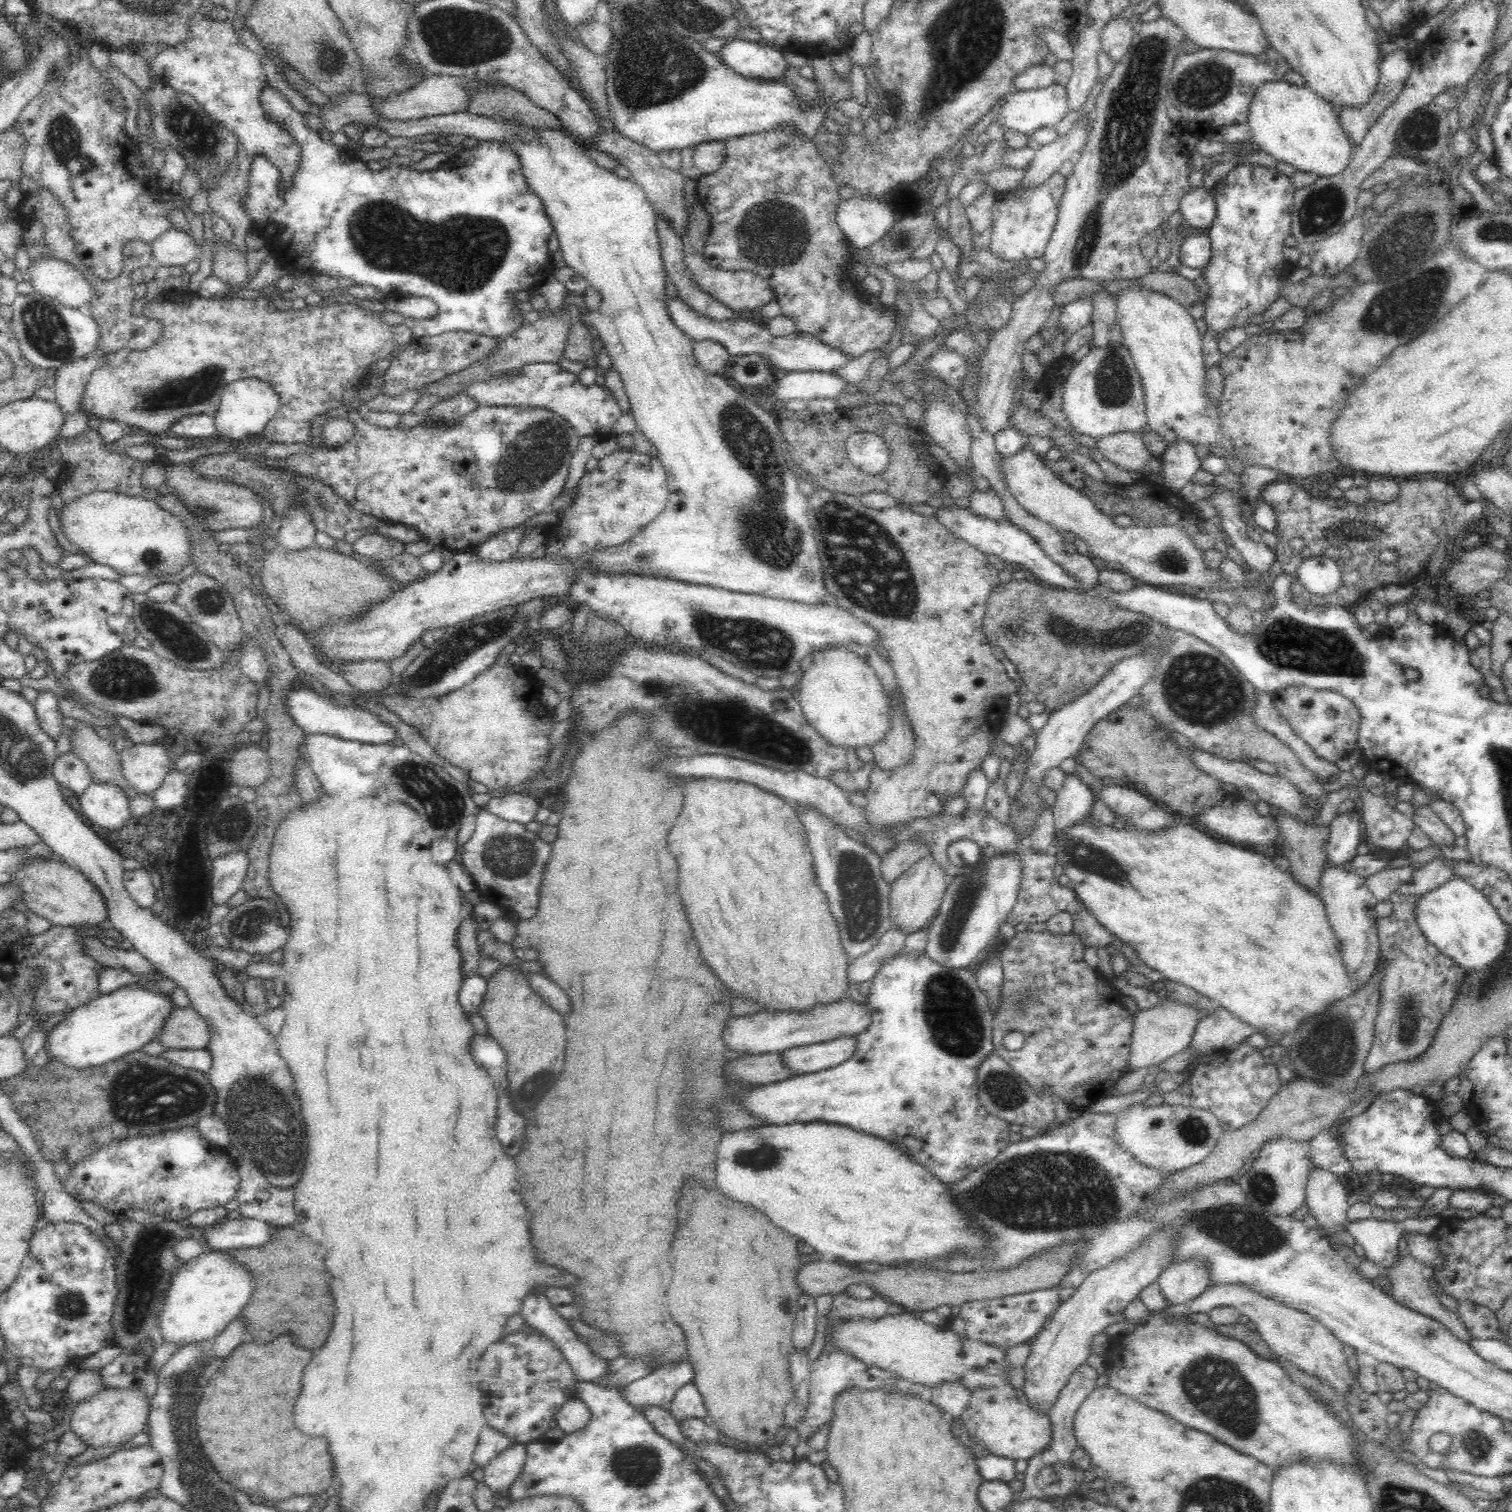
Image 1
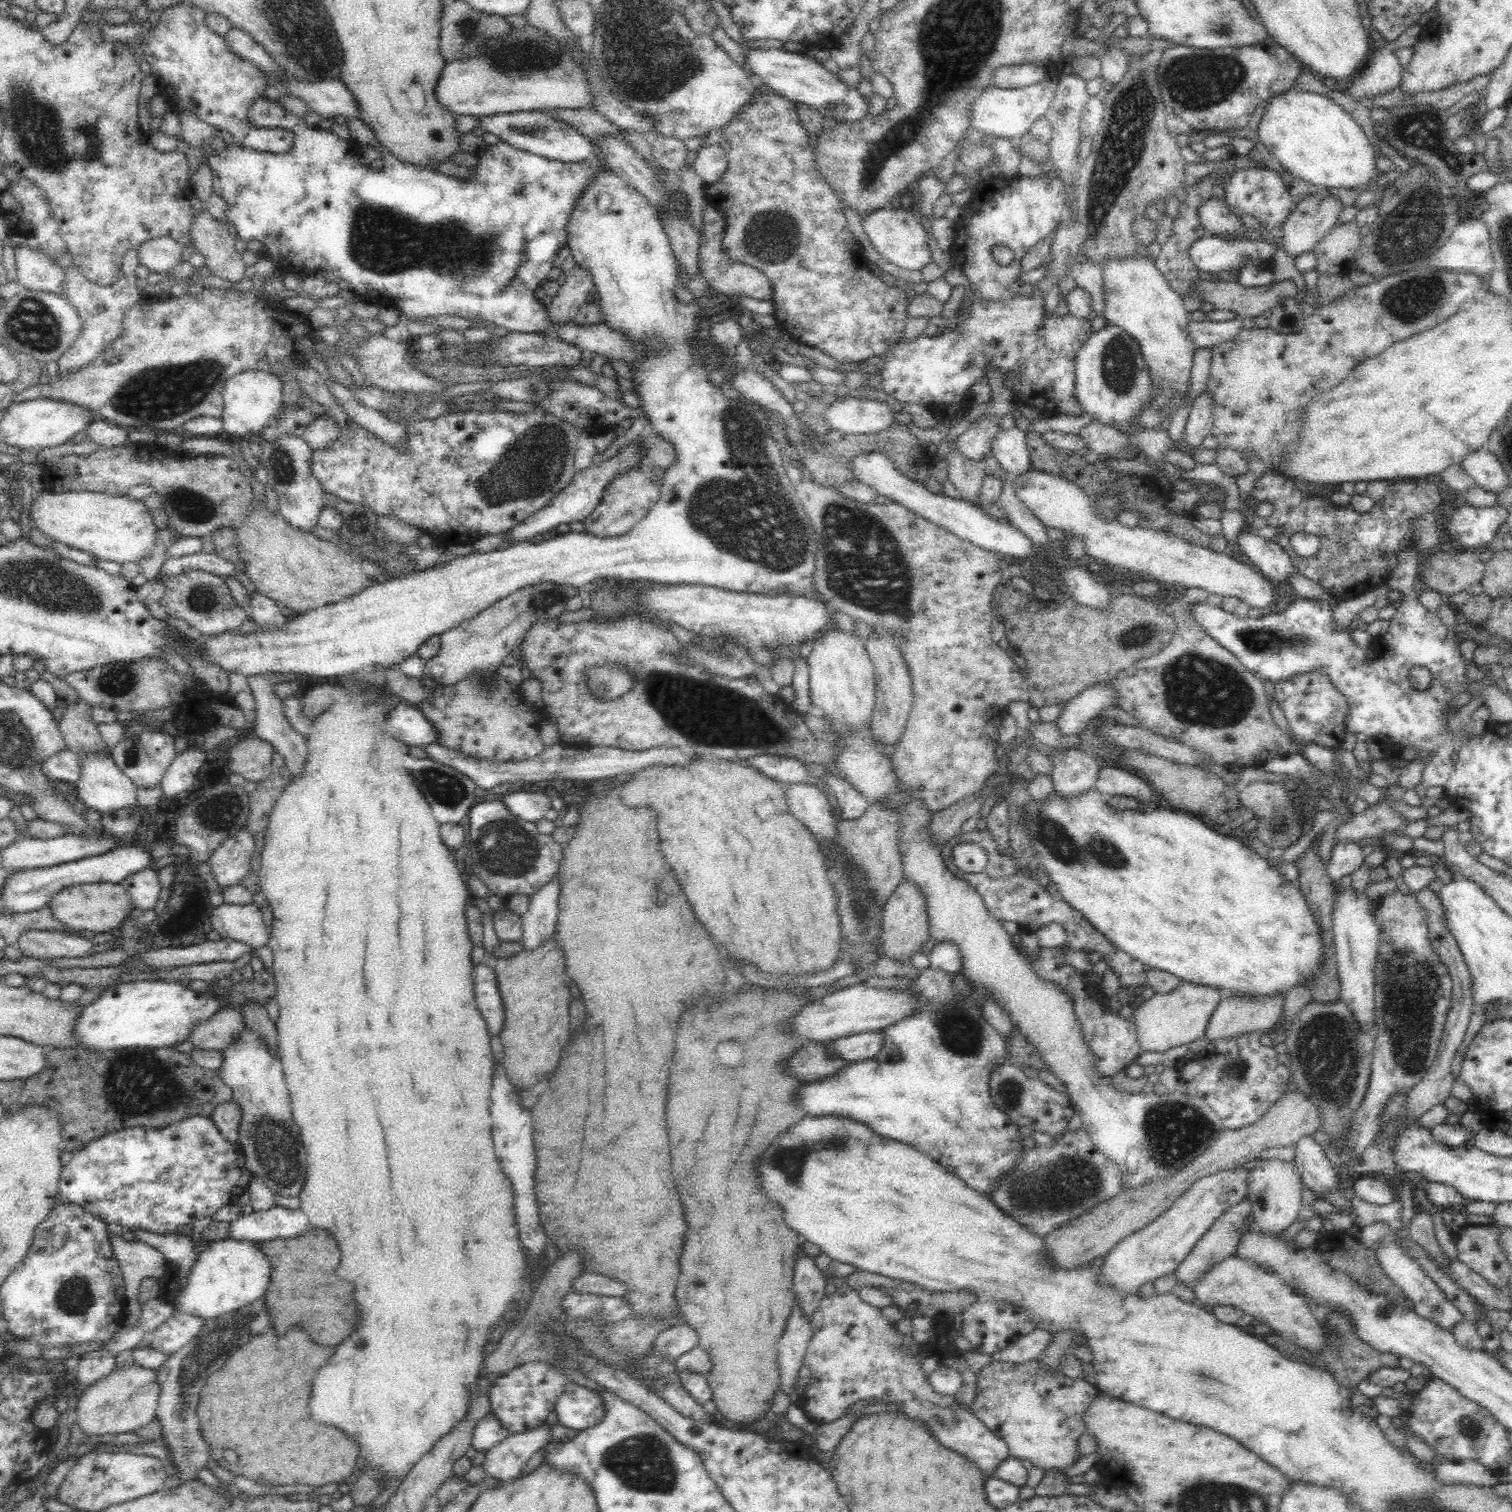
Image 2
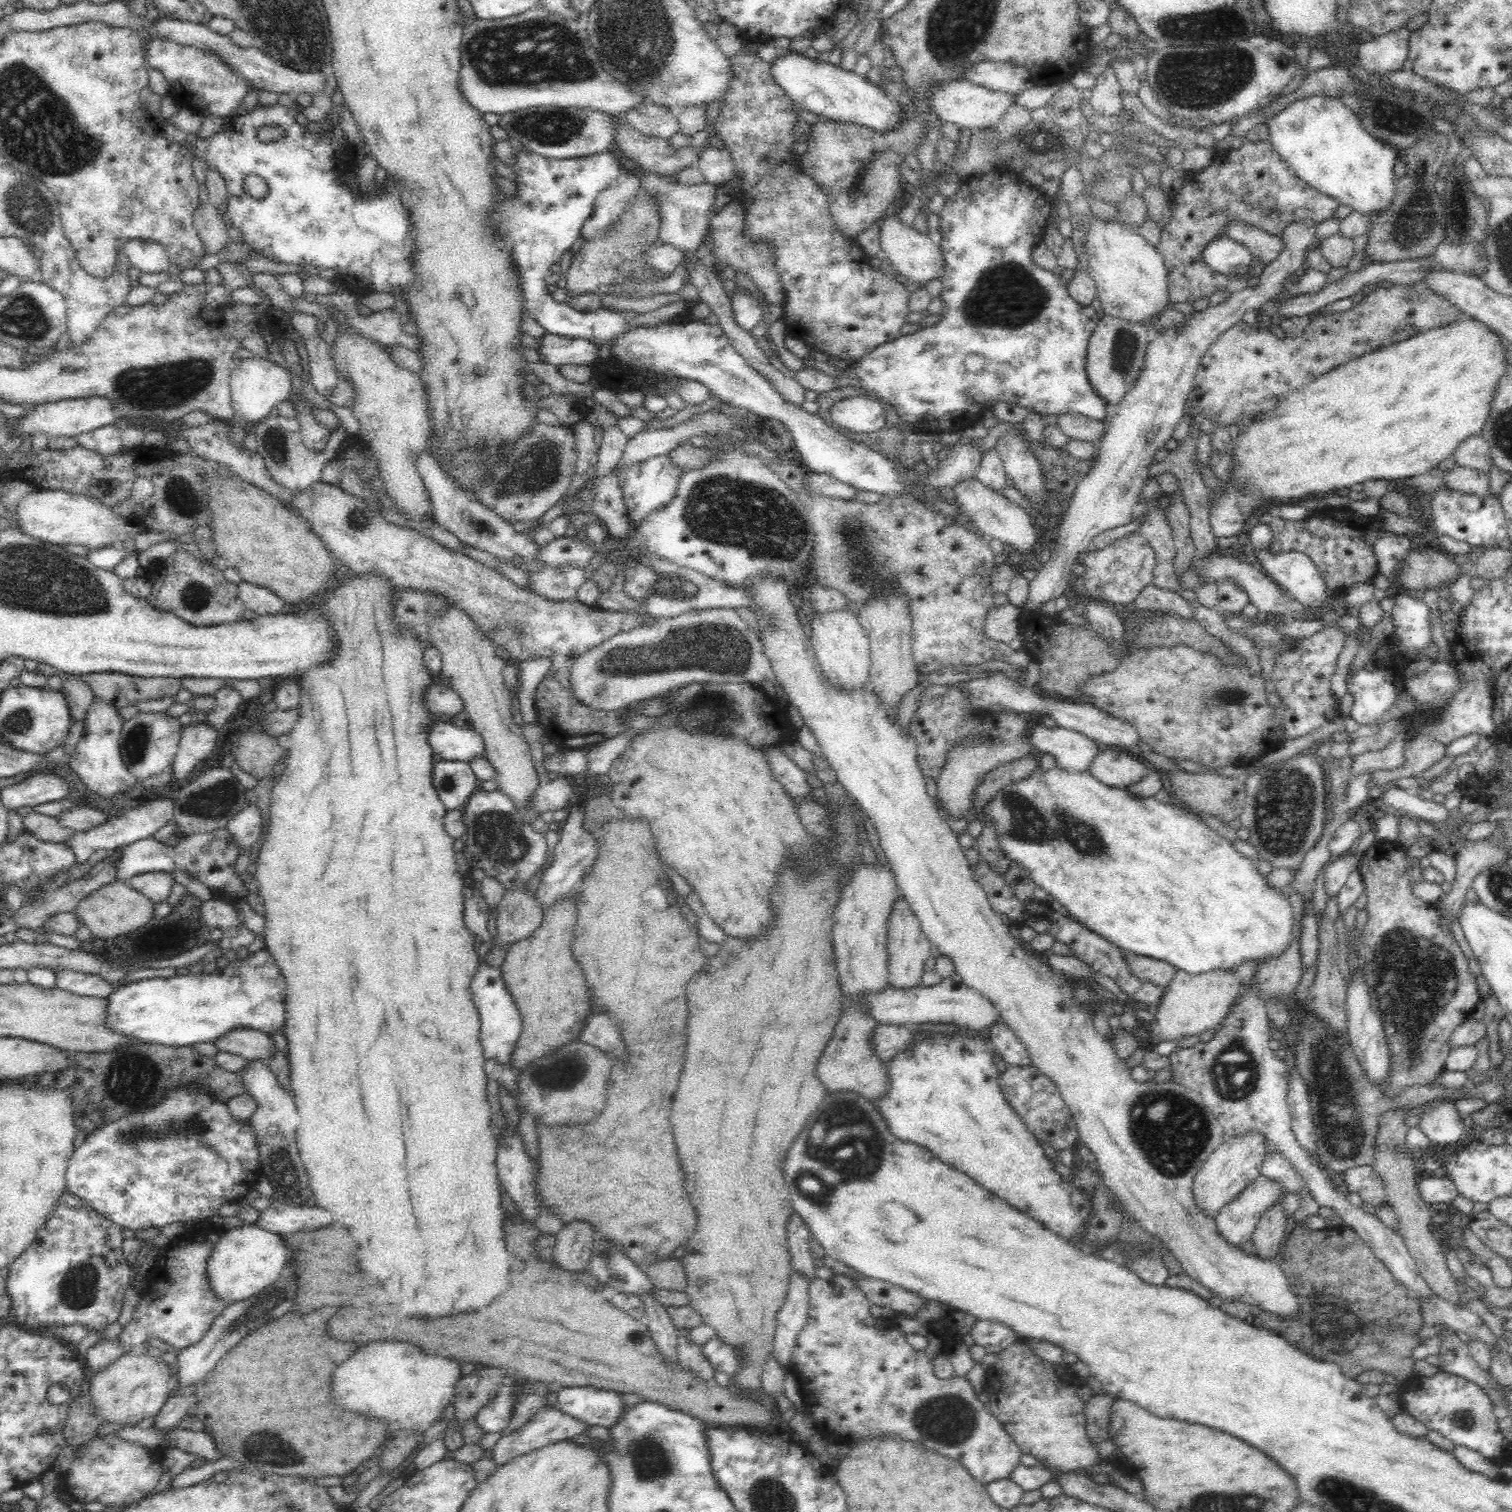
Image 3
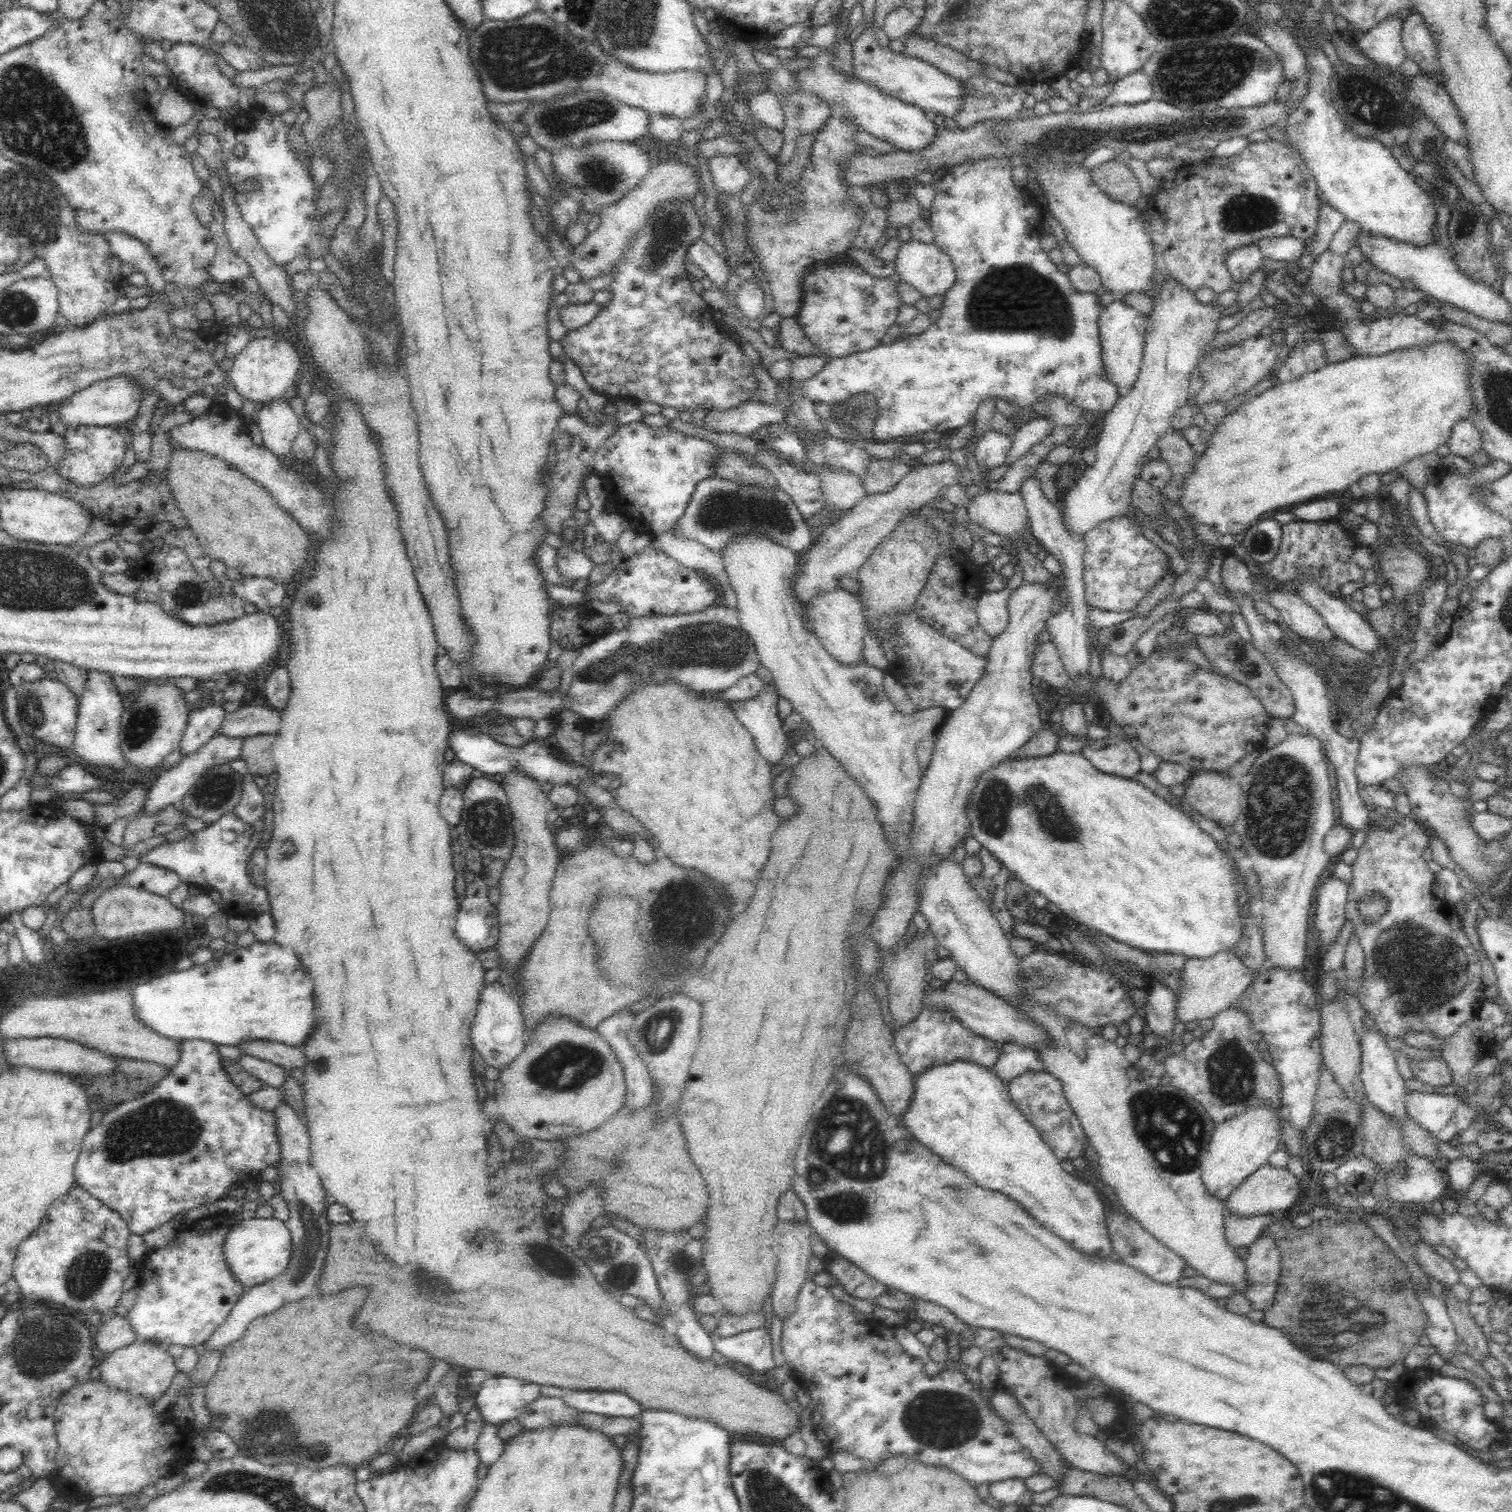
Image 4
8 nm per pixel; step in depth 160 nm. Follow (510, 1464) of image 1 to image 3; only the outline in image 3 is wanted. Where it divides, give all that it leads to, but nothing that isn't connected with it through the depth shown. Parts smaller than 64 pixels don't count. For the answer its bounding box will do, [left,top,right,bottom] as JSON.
[490,1406,588,1467]

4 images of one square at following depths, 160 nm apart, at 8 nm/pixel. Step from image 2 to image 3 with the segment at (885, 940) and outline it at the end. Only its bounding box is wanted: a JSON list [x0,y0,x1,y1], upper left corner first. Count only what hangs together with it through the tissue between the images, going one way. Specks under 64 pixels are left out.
[887,895,935,988]

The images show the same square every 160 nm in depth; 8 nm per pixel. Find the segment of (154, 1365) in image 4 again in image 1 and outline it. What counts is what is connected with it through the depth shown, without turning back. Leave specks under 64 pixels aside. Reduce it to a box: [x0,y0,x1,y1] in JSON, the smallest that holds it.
[68,1387,148,1448]

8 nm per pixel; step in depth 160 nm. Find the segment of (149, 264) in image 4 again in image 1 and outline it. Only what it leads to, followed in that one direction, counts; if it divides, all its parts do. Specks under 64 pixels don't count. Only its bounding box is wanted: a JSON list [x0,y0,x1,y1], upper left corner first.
[151,228,200,266]

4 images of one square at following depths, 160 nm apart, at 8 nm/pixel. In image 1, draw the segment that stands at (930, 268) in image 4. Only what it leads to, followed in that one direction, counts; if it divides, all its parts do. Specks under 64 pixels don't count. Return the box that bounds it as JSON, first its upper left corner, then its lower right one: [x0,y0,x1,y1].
[835,196,895,250]

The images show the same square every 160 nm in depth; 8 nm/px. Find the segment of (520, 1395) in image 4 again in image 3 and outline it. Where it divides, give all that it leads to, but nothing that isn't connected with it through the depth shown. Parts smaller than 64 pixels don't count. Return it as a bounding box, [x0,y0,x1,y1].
[475,1379,516,1434]

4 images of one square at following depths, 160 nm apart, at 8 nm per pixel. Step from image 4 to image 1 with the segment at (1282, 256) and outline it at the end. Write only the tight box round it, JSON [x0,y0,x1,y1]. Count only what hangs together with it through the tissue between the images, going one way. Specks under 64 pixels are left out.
[1178,187,1216,228]

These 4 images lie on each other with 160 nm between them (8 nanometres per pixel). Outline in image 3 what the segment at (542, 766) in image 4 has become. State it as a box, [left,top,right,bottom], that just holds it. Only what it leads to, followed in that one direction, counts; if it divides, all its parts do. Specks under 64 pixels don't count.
[427,717,485,762]

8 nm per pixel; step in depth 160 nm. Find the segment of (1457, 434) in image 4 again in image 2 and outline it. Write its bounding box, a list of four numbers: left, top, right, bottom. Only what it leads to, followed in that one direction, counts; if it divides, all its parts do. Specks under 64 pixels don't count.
[1461,447,1510,496]

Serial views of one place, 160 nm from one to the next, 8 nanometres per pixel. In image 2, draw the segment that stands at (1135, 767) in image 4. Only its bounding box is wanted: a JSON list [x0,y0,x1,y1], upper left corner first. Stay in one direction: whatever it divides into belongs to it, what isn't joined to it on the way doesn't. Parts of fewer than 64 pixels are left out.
[1094,766,1158,806]

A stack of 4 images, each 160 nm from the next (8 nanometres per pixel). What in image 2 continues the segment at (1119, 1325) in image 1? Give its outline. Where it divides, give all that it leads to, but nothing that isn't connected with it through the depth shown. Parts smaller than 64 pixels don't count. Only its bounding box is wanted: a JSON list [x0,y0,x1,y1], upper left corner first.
[1190,1257,1325,1352]

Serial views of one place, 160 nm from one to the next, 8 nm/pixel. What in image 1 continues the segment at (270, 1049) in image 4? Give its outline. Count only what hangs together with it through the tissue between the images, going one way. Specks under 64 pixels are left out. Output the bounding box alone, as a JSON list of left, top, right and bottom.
[154,1006,208,1049]

